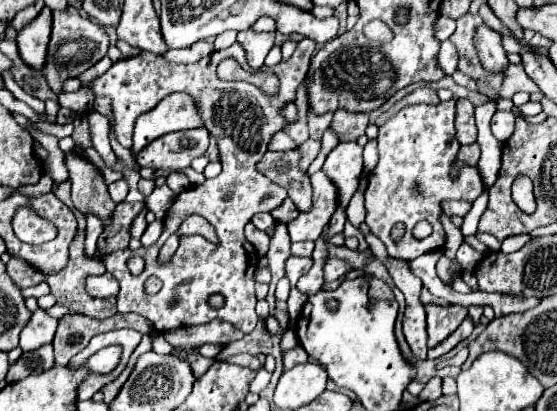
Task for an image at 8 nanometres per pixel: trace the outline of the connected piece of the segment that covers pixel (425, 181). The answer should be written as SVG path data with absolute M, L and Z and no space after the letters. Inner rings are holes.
M455 99L439 105L409 105L393 115L385 125L379 127L379 163L369 173L369 185L365 191L365 209L367 209L367 227L377 235L391 257L401 257L413 261L423 253L437 251L445 247L445 231L439 223L441 199L455 197L475 201L483 193L483 183L473 167L463 167L457 181L449 177L451 161L457 157L459 143L455 139ZM427 219L433 225L433 233L417 241L411 237L411 231L417 221ZM403 223L405 233L399 241L391 237L391 229Z

